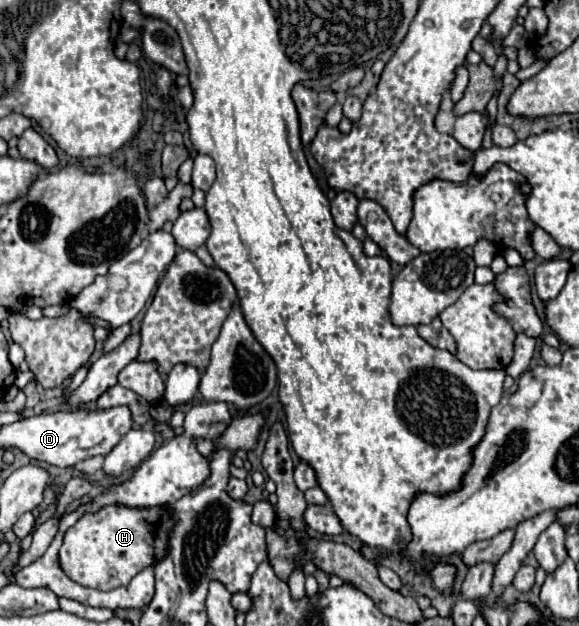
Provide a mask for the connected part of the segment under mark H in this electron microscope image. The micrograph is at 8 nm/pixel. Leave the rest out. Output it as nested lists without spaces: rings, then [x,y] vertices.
[[[108,506],[94,514],[84,514],[64,534],[60,548],[62,570],[78,584],[98,590],[114,590],[126,586],[140,570],[156,564],[168,544],[172,530],[170,512],[166,508],[126,508]]]

